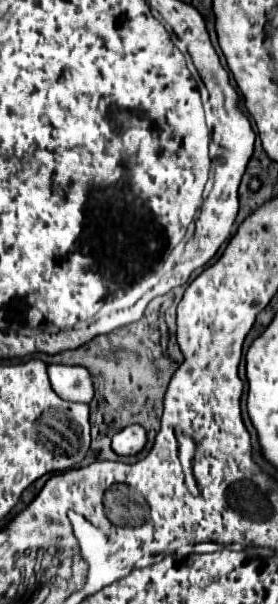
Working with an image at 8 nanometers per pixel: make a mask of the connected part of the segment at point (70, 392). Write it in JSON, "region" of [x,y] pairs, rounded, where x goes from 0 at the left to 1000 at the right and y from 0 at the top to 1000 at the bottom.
{"region":[[[187,603],[173,609],[173,623],[180,623],[187,642],[209,649],[223,662],[317,669],[338,659],[331,626],[302,606]]]}

